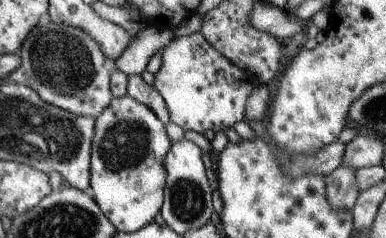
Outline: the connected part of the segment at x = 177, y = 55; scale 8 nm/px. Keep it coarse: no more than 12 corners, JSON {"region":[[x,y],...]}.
{"region":[[201,32],[173,37],[152,86],[182,131],[244,119],[253,74]]}

